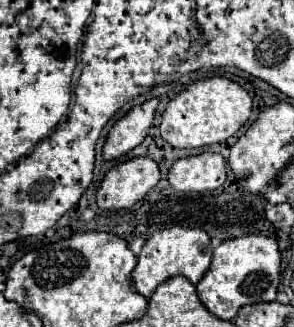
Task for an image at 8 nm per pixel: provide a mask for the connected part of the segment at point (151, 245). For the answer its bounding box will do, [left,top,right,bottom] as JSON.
[132,227,212,297]

